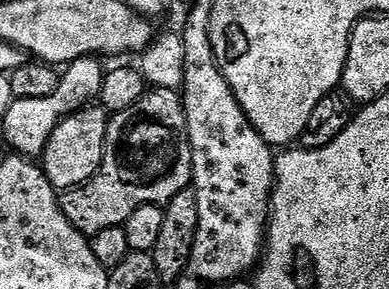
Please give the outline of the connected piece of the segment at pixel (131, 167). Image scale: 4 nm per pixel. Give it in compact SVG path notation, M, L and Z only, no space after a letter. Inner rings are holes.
M156 87L147 90L136 105L123 111L115 111L110 115L110 124L106 134L106 148L100 169L86 183L71 191L59 194L58 203L62 207L64 217L72 221L72 225L81 235L92 237L96 233L104 233L104 229L112 229L126 224L128 217L140 209L140 205L153 203L165 205L176 193L187 190L194 178L194 154L188 137L186 110L178 91Z

